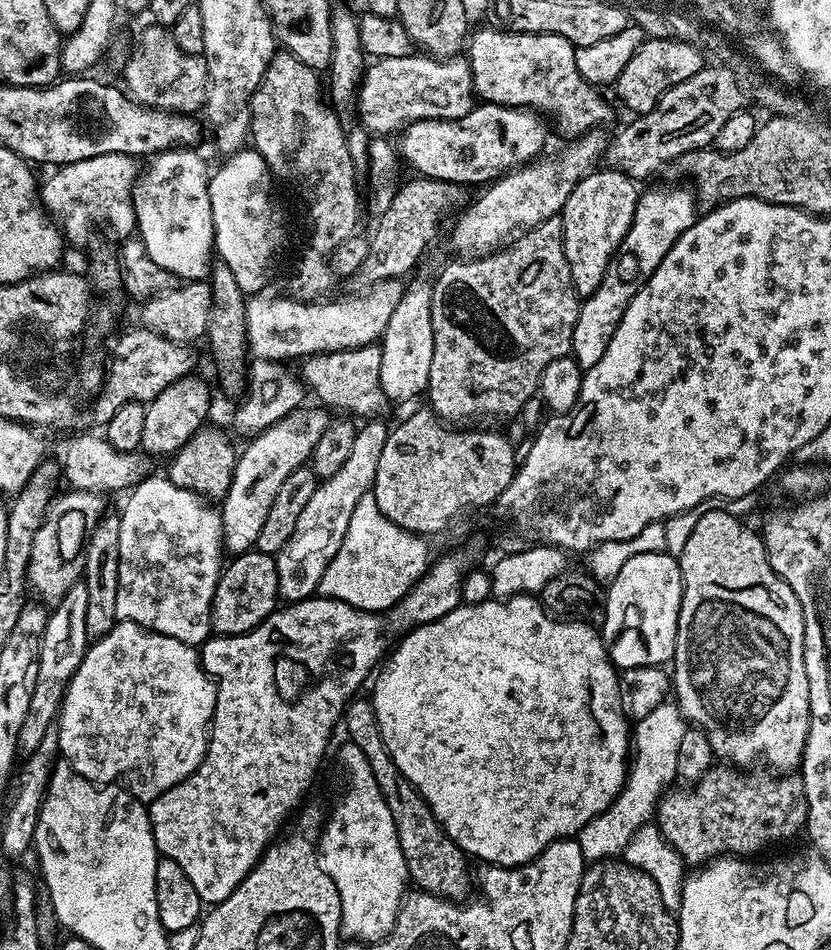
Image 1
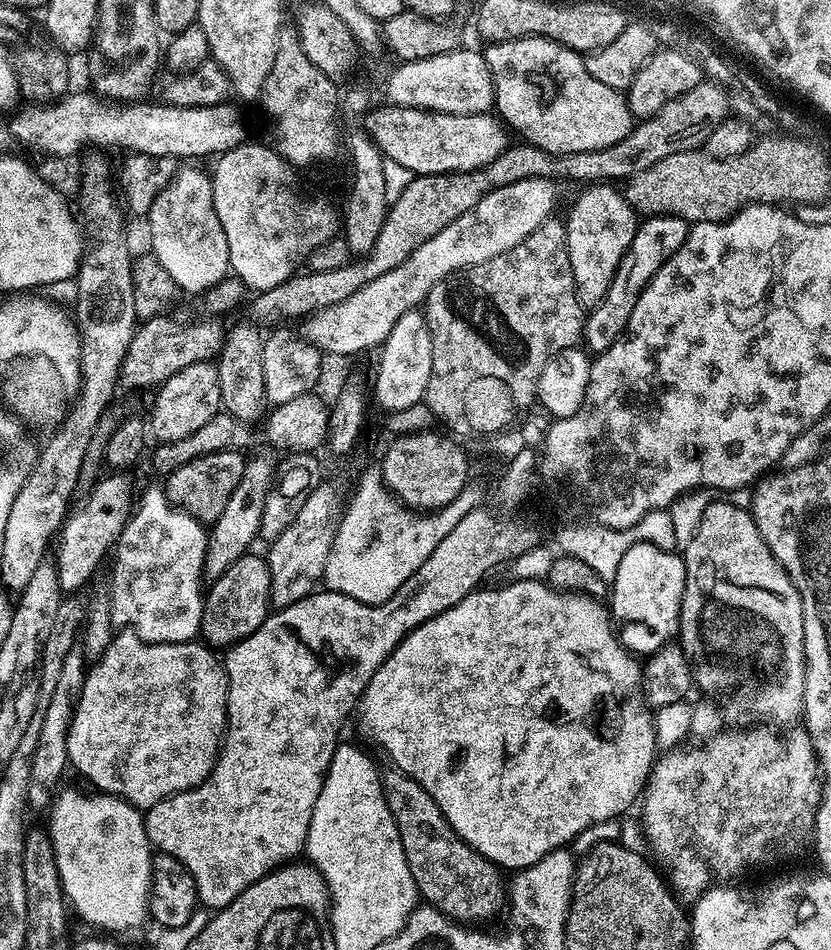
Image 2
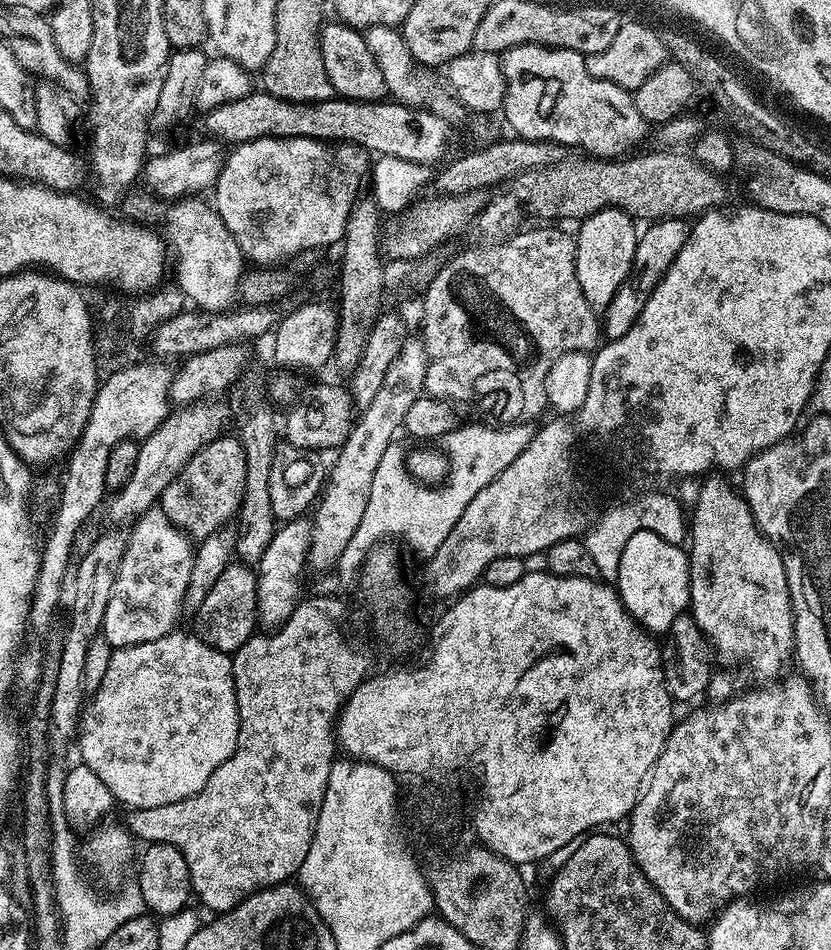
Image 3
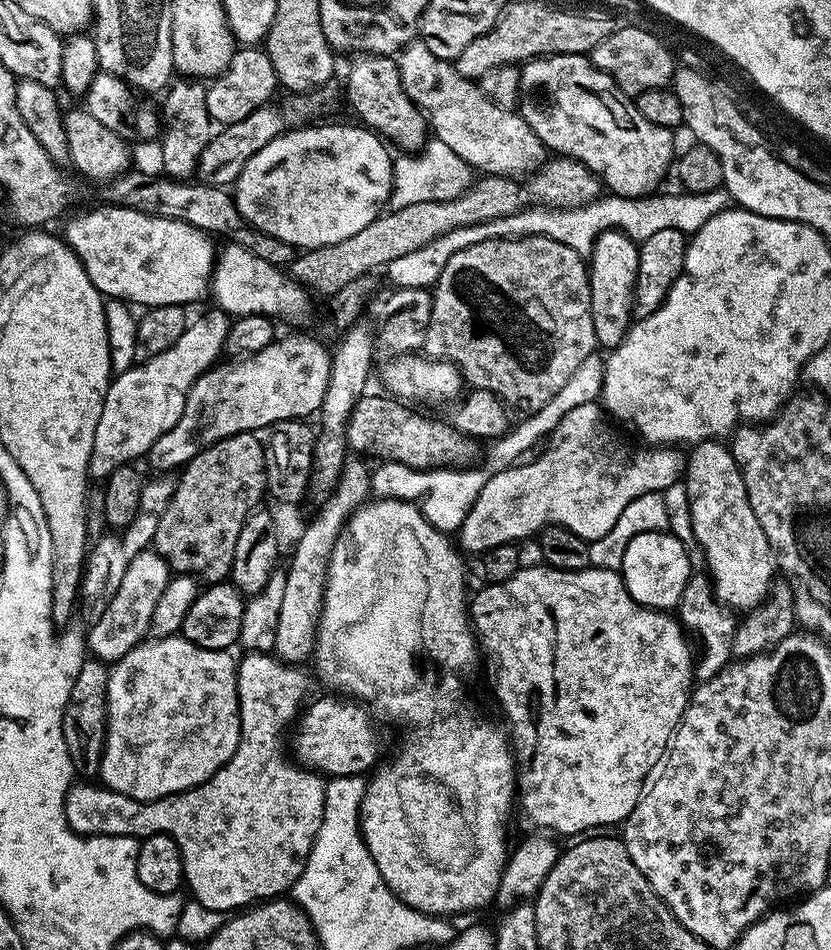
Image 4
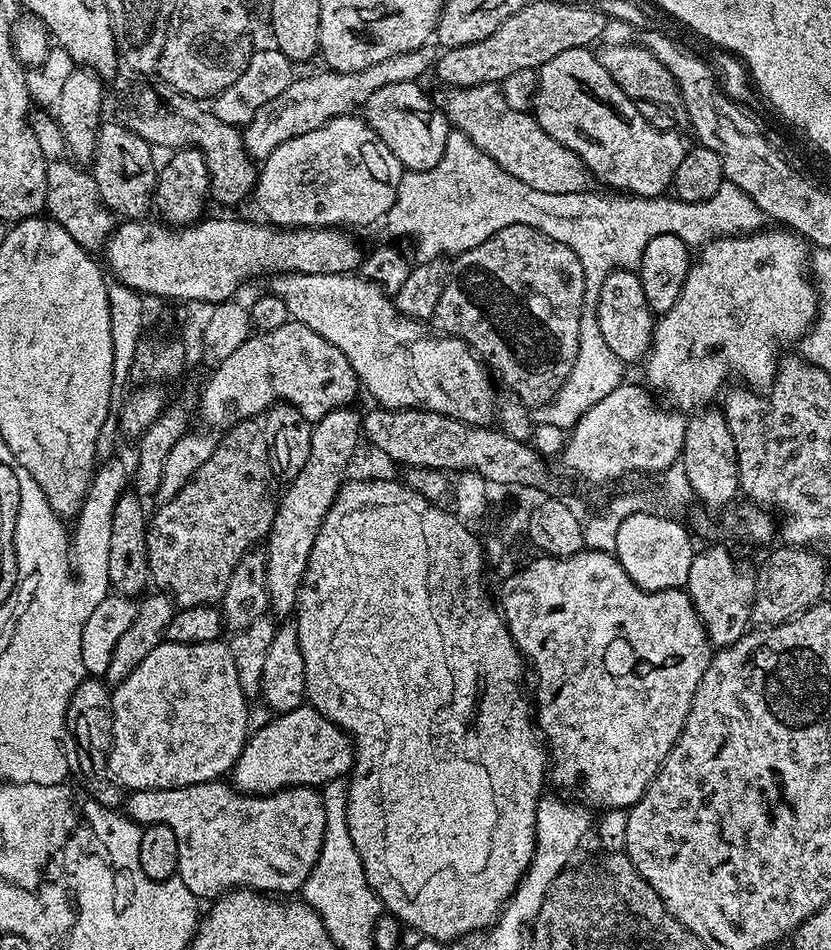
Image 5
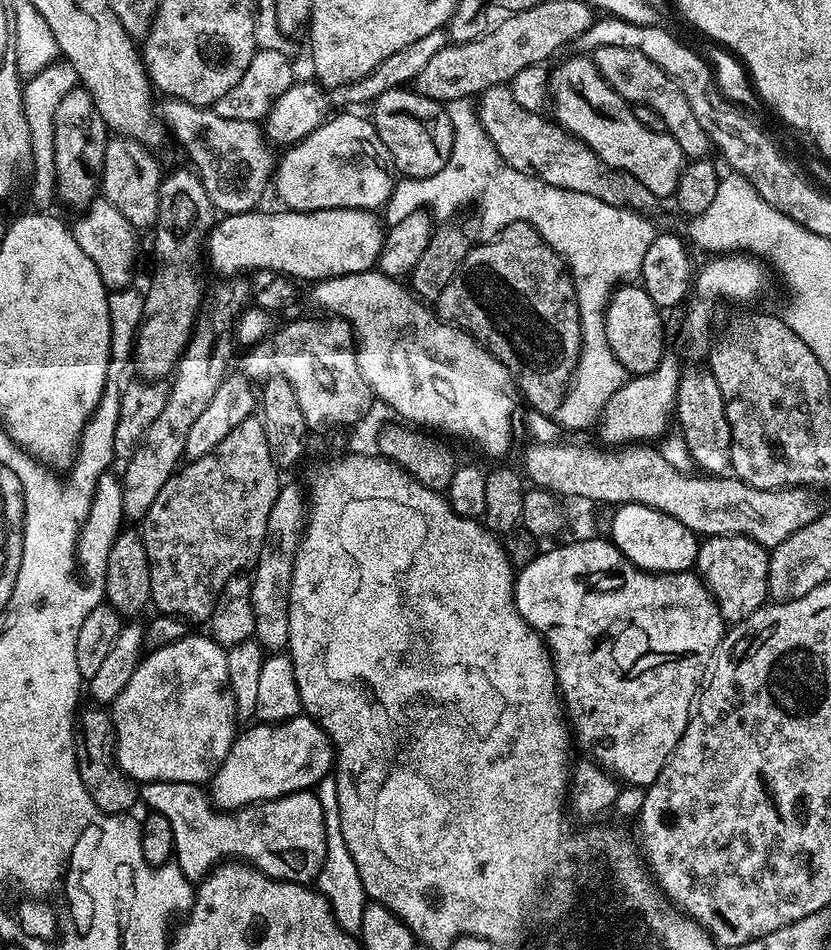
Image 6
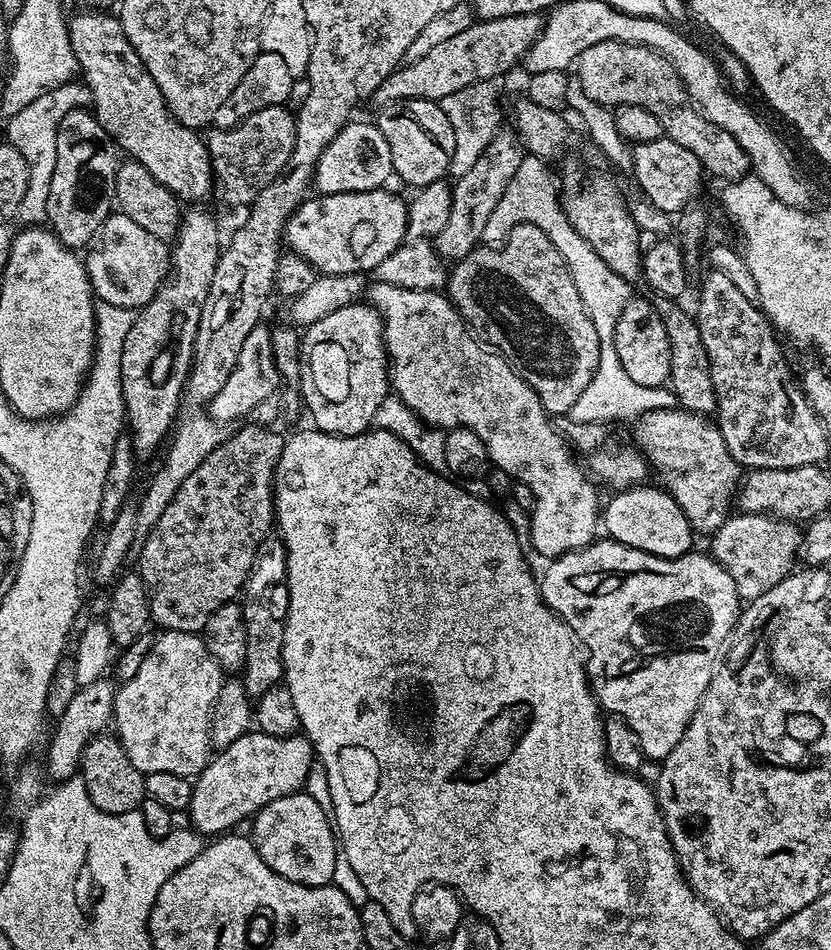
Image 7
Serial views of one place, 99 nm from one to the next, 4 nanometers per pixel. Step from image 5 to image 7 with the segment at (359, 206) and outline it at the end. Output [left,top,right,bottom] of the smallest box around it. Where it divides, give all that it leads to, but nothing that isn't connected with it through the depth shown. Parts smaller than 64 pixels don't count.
[314,122,394,196]

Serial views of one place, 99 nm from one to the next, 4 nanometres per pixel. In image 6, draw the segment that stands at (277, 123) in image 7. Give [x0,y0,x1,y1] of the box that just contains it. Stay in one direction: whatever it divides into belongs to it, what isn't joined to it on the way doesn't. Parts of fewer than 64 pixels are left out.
[158,98,274,214]

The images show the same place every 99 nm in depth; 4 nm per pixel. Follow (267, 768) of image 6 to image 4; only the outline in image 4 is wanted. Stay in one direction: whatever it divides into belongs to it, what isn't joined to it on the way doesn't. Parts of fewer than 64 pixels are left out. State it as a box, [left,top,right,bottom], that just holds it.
[290,694,380,778]

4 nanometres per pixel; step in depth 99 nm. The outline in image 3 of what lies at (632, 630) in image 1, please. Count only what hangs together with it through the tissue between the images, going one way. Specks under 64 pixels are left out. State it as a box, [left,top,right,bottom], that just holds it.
[615,533,688,634]

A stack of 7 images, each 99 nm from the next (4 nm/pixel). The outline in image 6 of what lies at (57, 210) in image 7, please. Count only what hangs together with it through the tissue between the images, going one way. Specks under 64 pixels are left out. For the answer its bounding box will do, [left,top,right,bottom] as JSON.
[54,86,110,209]

